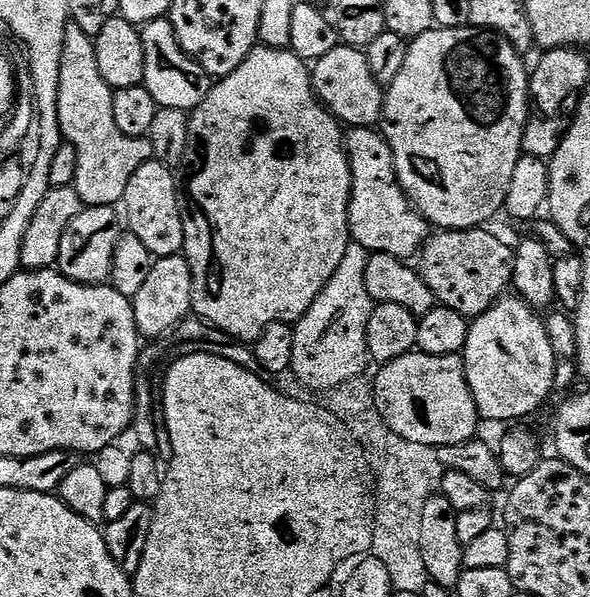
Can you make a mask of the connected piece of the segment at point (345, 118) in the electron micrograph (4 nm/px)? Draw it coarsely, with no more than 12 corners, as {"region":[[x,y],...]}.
{"region":[[365,50],[312,64],[316,98],[347,128],[377,128],[384,87]]}

